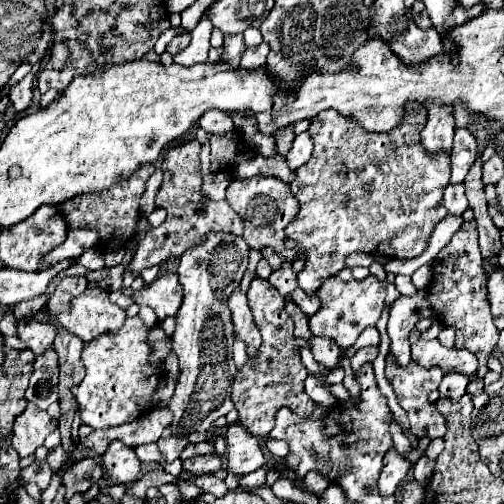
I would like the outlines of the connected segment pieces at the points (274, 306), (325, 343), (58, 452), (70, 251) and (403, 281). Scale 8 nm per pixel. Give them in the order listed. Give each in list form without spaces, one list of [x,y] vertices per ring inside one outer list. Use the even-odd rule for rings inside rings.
[[[255,279],[247,291],[249,307],[253,311],[255,323],[263,335],[263,345],[257,355],[249,359],[235,375],[233,381],[233,403],[239,411],[239,423],[255,437],[267,437],[275,423],[275,413],[281,407],[289,407],[295,415],[305,417],[313,413],[315,403],[307,397],[303,383],[307,379],[307,369],[301,361],[301,355],[295,347],[299,341],[293,337],[293,319],[285,311],[285,297],[267,281]]]
[[[311,337],[309,339],[309,347],[311,347],[311,353],[313,353],[317,363],[321,363],[325,367],[335,367],[337,365],[337,361],[339,361],[339,347],[331,339]]]
[[[59,445],[57,449],[51,449],[51,451],[49,451],[49,457],[47,457],[47,463],[49,463],[49,467],[51,467],[53,471],[57,471],[57,469],[61,467],[61,463],[63,463],[65,455],[67,455],[67,451],[65,451],[61,445]]]
[[[89,227],[85,229],[77,229],[77,231],[69,231],[67,241],[59,247],[55,247],[49,255],[45,255],[45,259],[41,261],[41,269],[49,269],[51,265],[67,259],[67,257],[79,257],[83,255],[87,249],[97,245],[97,233]]]
[[[397,275],[395,277],[395,287],[397,287],[397,291],[401,295],[413,295],[417,291],[415,285],[411,283],[411,277],[409,275]]]

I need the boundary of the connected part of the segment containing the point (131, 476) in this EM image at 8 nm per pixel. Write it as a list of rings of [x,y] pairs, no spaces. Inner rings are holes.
[[[113,441],[103,455],[103,465],[115,483],[133,483],[139,479],[141,461],[137,459],[131,447],[125,447],[121,441]]]

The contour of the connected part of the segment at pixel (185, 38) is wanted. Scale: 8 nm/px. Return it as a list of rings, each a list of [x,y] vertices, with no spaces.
[[[189,33],[175,35],[175,37],[173,37],[173,41],[167,45],[167,51],[169,51],[171,55],[177,55],[179,51],[183,51],[183,49],[189,45],[189,41],[191,41],[191,35],[189,35]]]

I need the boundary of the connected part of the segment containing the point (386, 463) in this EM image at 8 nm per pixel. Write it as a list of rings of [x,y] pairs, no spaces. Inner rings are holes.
[[[391,447],[387,453],[385,453],[385,459],[383,459],[383,469],[381,469],[381,475],[379,475],[379,493],[381,495],[393,495],[397,491],[397,487],[401,487],[409,475],[409,461],[405,461],[403,455],[397,453],[395,447]]]

